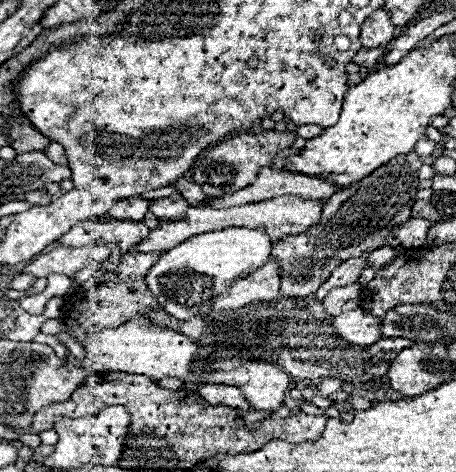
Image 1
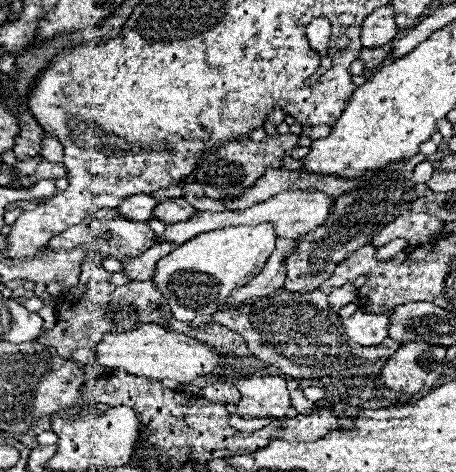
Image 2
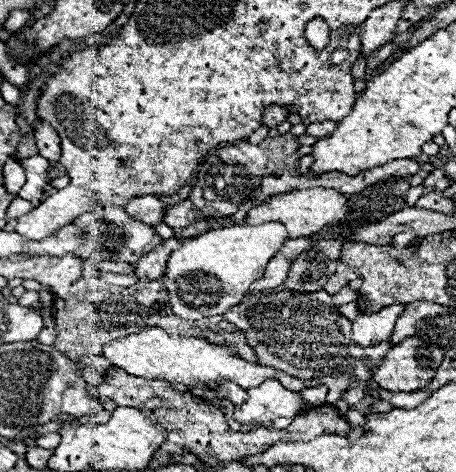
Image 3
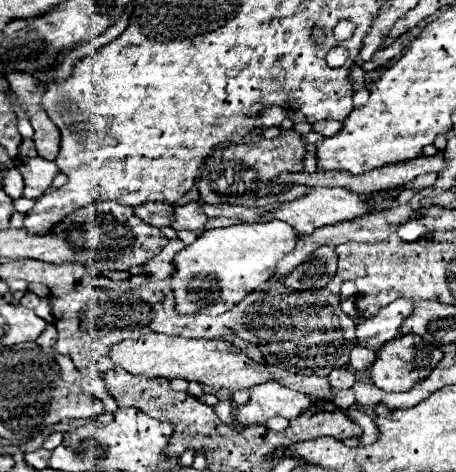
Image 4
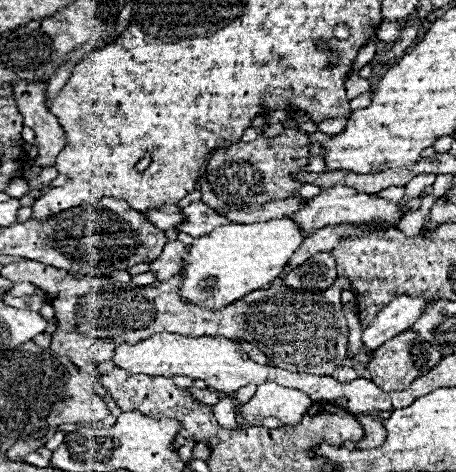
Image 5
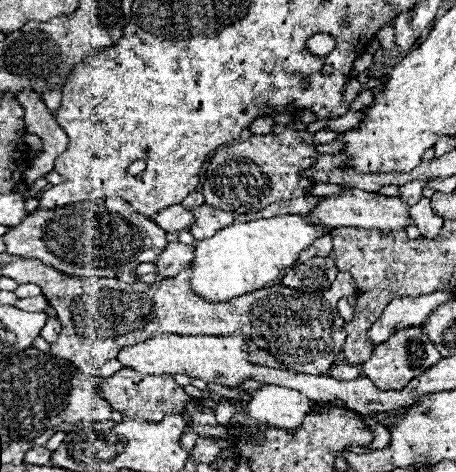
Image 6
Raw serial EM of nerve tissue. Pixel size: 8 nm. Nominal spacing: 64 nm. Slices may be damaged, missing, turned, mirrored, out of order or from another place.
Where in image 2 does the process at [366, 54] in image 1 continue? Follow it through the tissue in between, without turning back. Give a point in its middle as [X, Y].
[373, 58]

